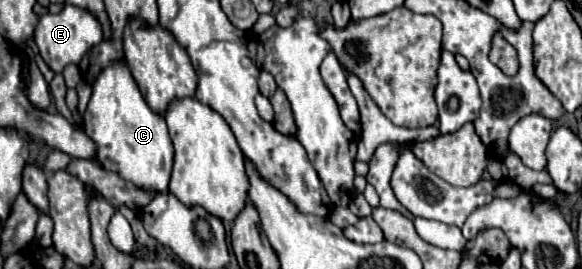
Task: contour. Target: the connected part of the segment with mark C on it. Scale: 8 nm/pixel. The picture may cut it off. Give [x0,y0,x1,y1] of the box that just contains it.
[84,58,174,192]

